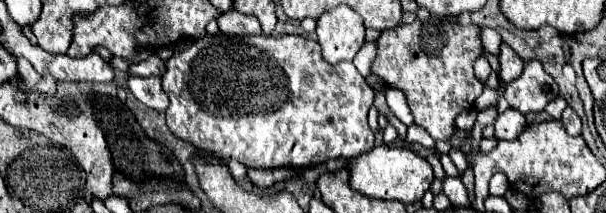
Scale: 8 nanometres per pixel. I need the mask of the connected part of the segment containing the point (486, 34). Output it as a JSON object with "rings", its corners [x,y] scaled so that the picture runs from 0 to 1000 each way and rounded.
{"rings":[[[795,127],[792,136],[792,192],[795,192],[795,221],[815,258],[822,258],[822,230],[825,230],[825,164],[815,146],[815,136],[805,136],[805,127]]]}

